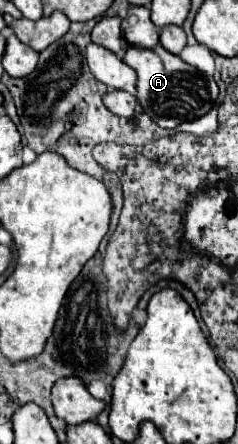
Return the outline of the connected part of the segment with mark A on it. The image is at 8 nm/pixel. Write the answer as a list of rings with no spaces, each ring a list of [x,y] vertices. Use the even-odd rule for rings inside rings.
[[[159,44],[151,50],[129,46],[123,62],[137,72],[137,100],[143,106],[143,112],[161,128],[173,130],[185,120],[205,116],[219,96],[219,88],[213,76],[199,72],[195,66],[183,62],[179,56],[163,50]]]

